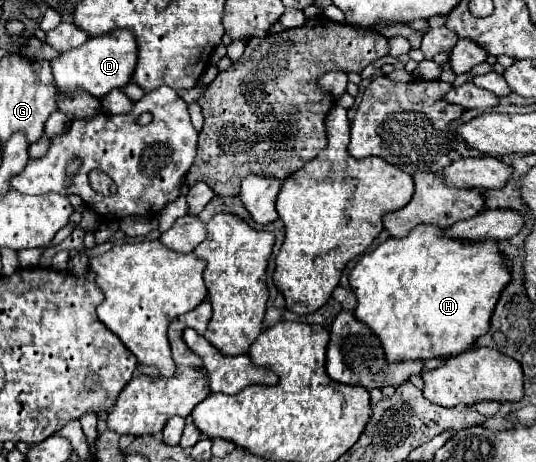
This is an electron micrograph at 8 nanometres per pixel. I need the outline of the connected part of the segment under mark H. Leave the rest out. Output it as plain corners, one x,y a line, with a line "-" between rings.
419,225
407,237
391,237
365,253
349,273
349,285
357,297
353,313
363,325
371,327
373,335
381,339
387,363
455,357
467,351
477,337
489,331
489,319
497,297
505,283
509,283
509,271
503,263
503,255
495,241
459,243
441,235
441,227

